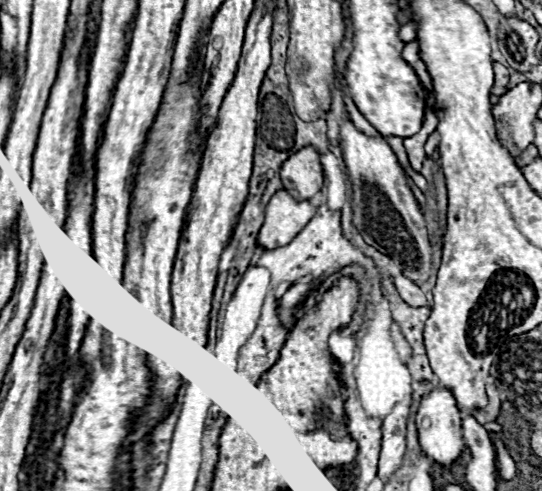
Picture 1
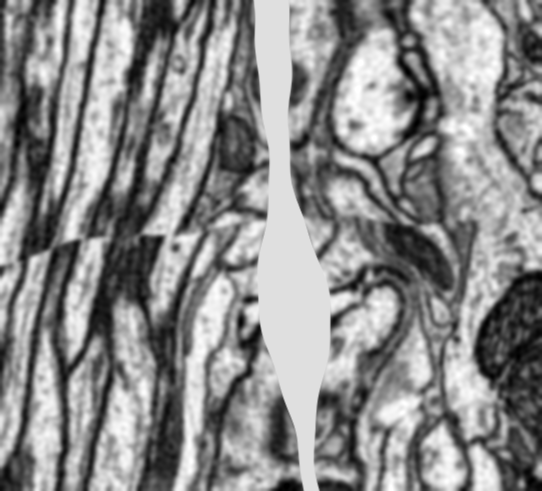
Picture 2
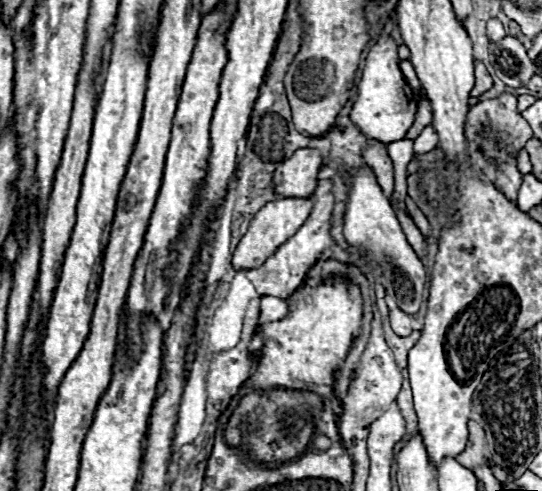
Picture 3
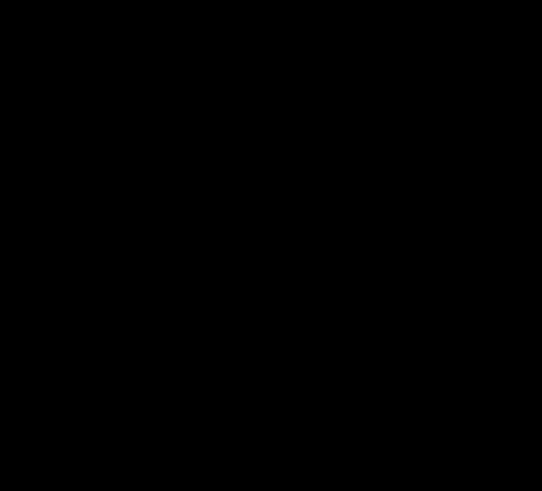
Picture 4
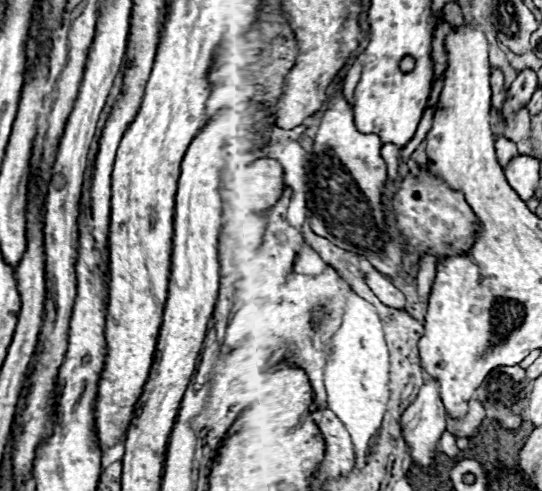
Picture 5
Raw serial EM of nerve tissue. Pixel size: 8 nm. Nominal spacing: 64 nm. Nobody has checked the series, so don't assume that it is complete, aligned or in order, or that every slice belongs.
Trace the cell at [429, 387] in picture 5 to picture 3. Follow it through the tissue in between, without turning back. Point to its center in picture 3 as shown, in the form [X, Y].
[418, 479]

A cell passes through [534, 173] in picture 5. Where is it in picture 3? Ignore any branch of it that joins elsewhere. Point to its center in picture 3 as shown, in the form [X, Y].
[532, 192]

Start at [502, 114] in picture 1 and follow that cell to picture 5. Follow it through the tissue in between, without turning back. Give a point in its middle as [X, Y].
[525, 86]

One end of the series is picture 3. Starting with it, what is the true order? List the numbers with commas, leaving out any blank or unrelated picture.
3, 2, 1, 5

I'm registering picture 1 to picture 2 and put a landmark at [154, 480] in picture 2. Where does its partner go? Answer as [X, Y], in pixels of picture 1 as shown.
[133, 489]

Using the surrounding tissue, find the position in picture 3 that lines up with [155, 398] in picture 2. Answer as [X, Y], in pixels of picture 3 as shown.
[153, 402]

